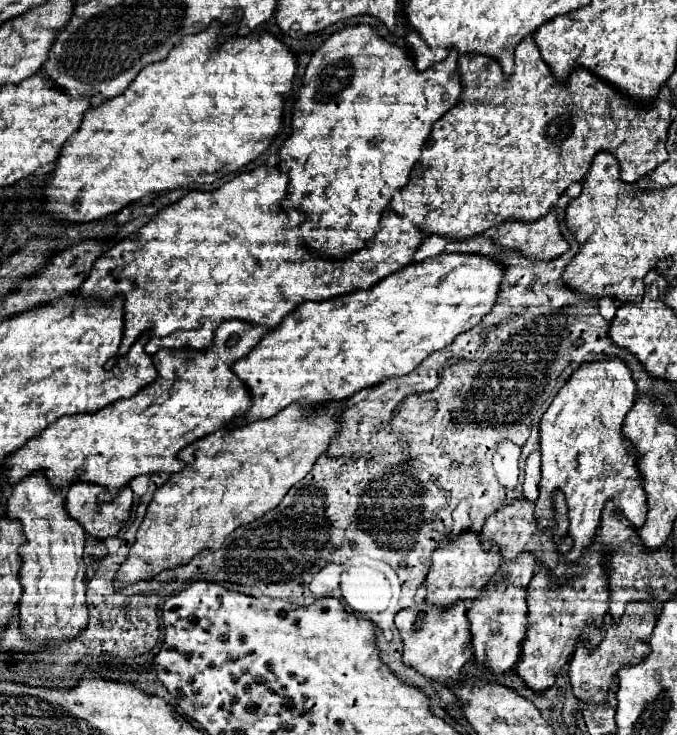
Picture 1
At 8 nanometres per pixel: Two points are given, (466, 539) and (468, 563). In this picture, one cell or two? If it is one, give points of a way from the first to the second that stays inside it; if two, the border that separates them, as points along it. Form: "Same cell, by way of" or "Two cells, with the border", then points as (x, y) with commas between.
Same cell, by way of (469, 551)

